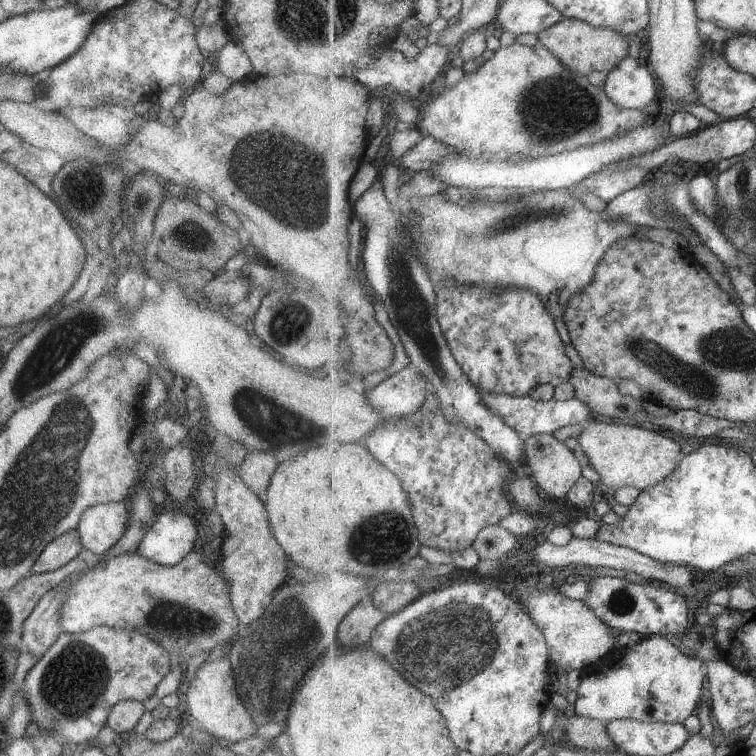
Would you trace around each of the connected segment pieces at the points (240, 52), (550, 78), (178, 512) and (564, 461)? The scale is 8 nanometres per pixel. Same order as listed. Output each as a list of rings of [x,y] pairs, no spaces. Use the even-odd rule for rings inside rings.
[[[229,41],[224,44],[217,52],[215,58],[216,66],[229,82],[243,80],[254,74],[251,72],[250,58],[242,45],[234,44]]]
[[[519,43],[501,47],[481,68],[464,73],[456,84],[444,89],[425,106],[417,122],[425,135],[453,146],[462,155],[494,160],[509,158],[513,154],[536,159],[575,152],[579,148],[599,144],[599,141],[615,140],[615,136],[623,136],[645,124],[645,116],[640,109],[627,110],[617,106],[607,96],[605,89],[592,85],[588,76],[575,74],[548,48],[539,44],[528,46]]]
[[[178,505],[169,512],[160,511],[134,553],[163,566],[179,564],[195,548],[196,535],[195,519]]]
[[[553,433],[533,434],[526,438],[525,462],[531,468],[531,476],[547,496],[563,500],[581,478],[582,467],[573,451],[563,441],[559,442]]]

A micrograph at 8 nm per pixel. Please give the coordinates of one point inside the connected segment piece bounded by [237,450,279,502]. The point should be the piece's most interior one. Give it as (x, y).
(256, 469)

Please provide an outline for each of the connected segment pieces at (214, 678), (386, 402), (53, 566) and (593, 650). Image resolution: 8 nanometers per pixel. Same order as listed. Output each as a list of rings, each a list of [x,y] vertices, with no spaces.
[[[225,655],[213,662],[203,661],[193,679],[184,682],[186,682],[182,686],[186,696],[184,718],[195,720],[209,735],[227,742],[239,742],[257,733],[259,726],[255,726],[247,706],[237,694],[231,665]]]
[[[408,364],[400,371],[385,378],[376,386],[371,386],[363,393],[366,395],[367,400],[371,402],[371,406],[375,408],[375,412],[379,410],[383,416],[401,417],[419,412],[430,391],[429,382],[420,372],[420,369],[417,369],[412,364]]]
[[[70,530],[56,536],[35,559],[29,573],[41,574],[51,572],[73,560],[81,552],[81,545],[76,530]]]
[[[525,580],[515,585],[523,604],[531,618],[542,629],[550,645],[550,657],[557,664],[559,670],[581,670],[599,662],[603,656],[615,648],[617,632],[613,631],[599,618],[585,601],[573,600],[557,592],[556,585],[552,584],[544,590],[539,590],[531,580]]]

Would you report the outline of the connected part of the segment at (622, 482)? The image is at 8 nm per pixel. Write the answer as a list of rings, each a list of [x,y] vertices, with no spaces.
[[[592,422],[578,436],[578,444],[584,451],[588,462],[601,475],[601,482],[609,488],[617,489],[632,486],[639,491],[663,482],[671,476],[685,454],[675,440],[657,432],[627,424],[605,424]]]

